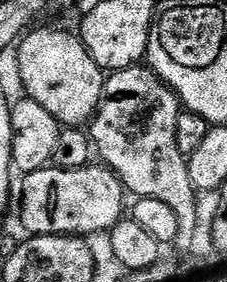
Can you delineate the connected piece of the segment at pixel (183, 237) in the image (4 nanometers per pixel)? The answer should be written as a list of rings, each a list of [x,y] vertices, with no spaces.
[[[146,65],[129,67],[105,76],[102,84],[102,100],[98,106],[98,112],[88,124],[88,136],[97,158],[98,155],[102,158],[99,160],[109,167],[129,194],[131,191],[138,199],[164,201],[164,205],[169,205],[172,213],[176,213],[178,235],[174,238],[174,247],[184,253],[190,253],[193,250],[193,235],[200,229],[198,225],[199,196],[190,180],[186,164],[187,156],[182,155],[176,145],[176,121],[179,114],[180,104],[177,95],[159,79],[156,72],[151,71]]]

